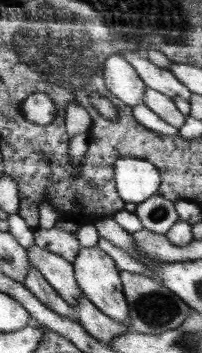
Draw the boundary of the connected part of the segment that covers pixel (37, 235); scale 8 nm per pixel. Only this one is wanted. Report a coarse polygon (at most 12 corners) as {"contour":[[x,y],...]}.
{"contour":[[56,226],[35,228],[30,240],[73,263],[81,244]]}

